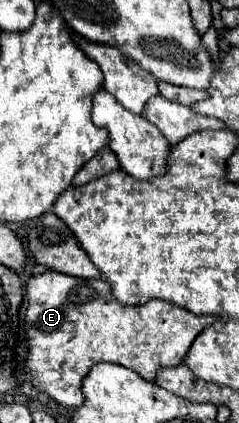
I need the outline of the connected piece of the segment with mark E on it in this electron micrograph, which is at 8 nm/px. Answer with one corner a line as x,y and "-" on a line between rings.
45,271
41,275
33,275
27,279
25,285
29,309
29,333
27,333
27,355
25,355
25,371
31,375
31,385
41,393
47,393
53,401
65,407
79,407
83,403
81,395
81,381
89,373
95,363
119,363
123,367
133,369
145,381
155,379
155,371
159,367
175,367
183,361
185,353
189,351
195,337
211,325
217,317
215,315
193,315
183,307
177,307
167,301
151,299
145,305
121,305
107,281
103,279
79,279
63,273

